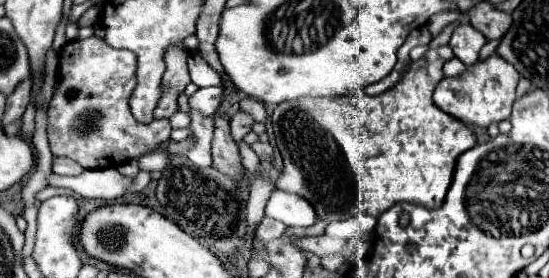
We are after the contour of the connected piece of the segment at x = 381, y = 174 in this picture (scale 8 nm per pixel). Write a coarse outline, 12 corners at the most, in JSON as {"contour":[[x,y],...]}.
{"contour":[[449,47],[381,95],[271,121],[277,187],[319,219],[439,207],[477,139],[431,95]]}

